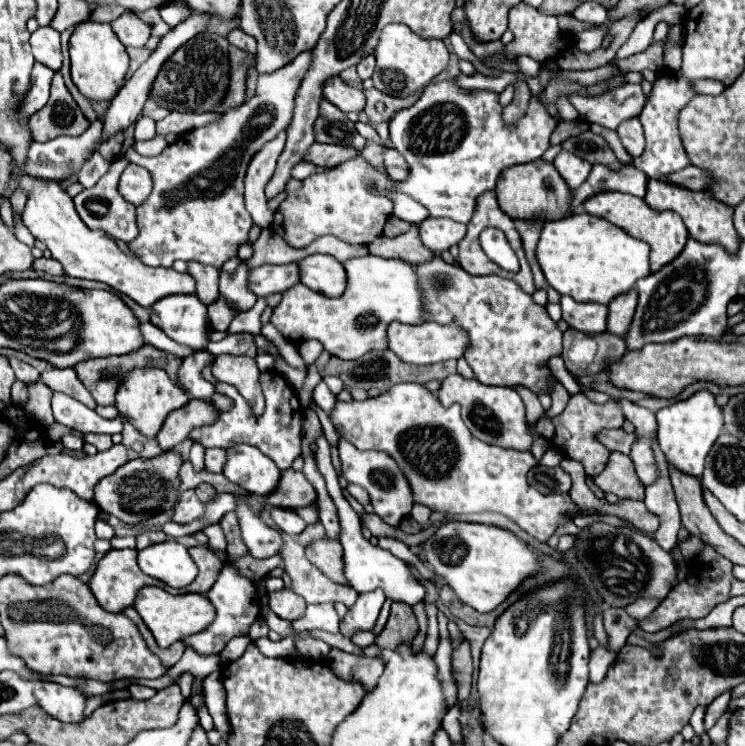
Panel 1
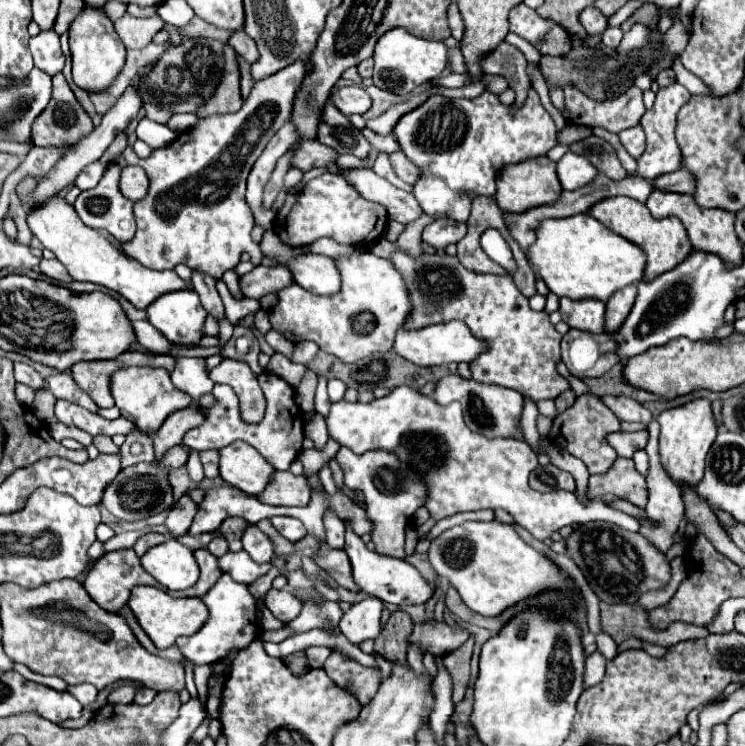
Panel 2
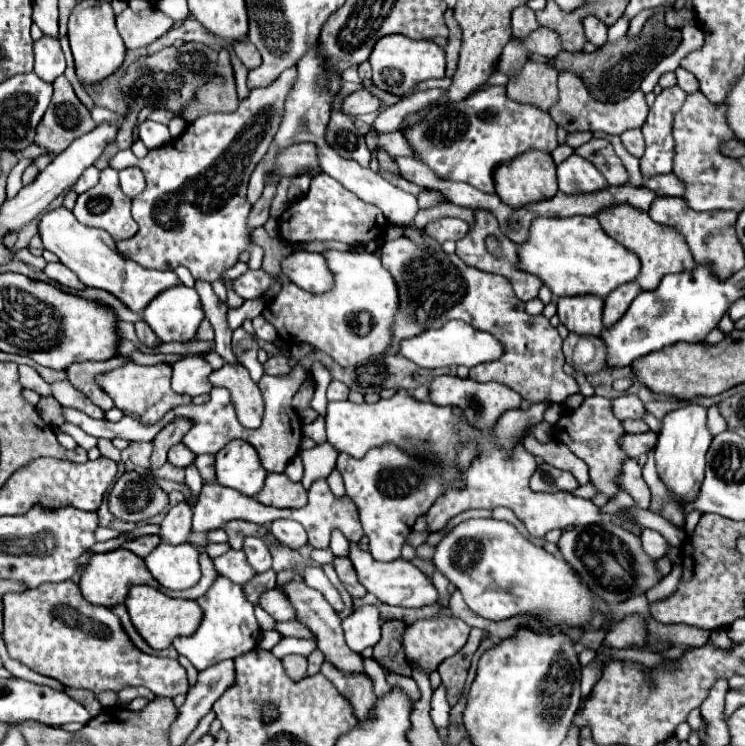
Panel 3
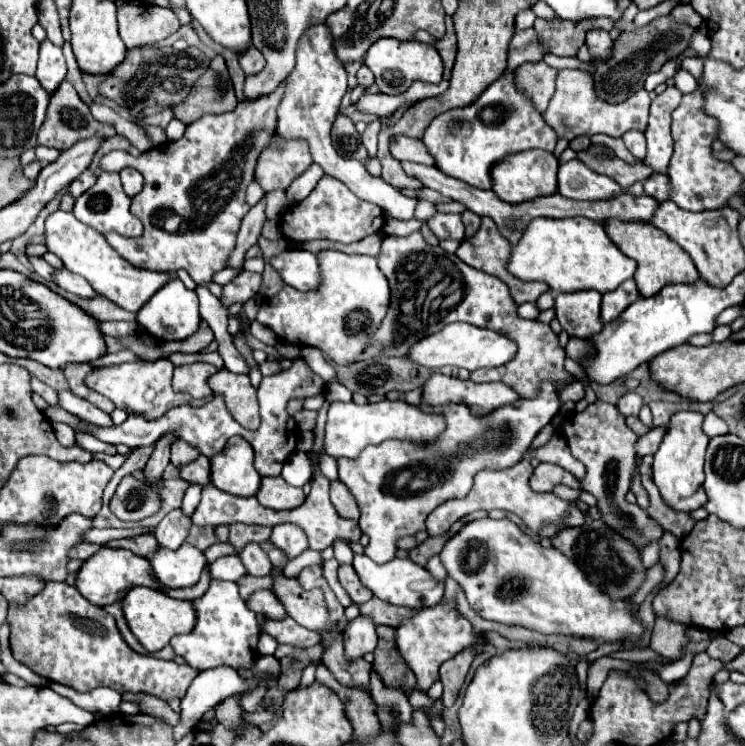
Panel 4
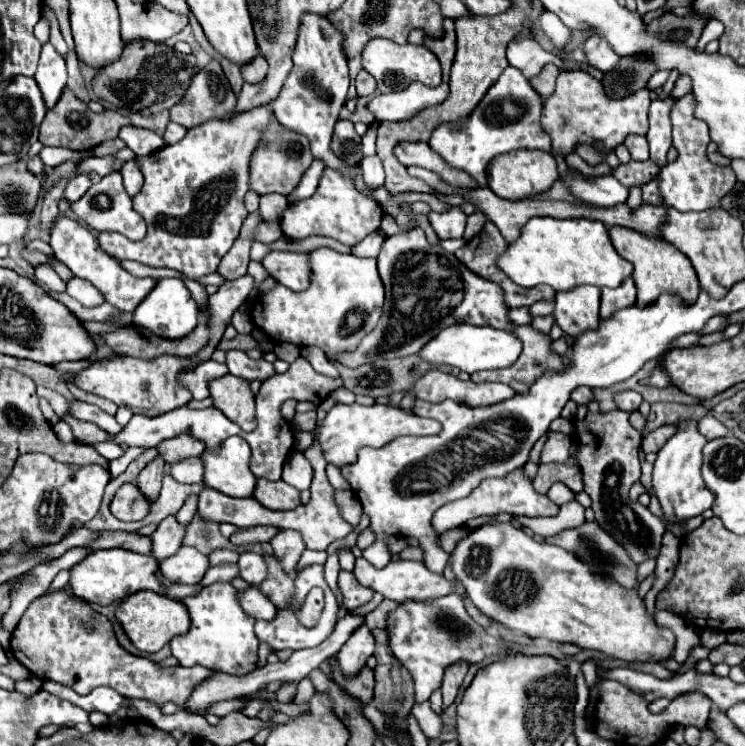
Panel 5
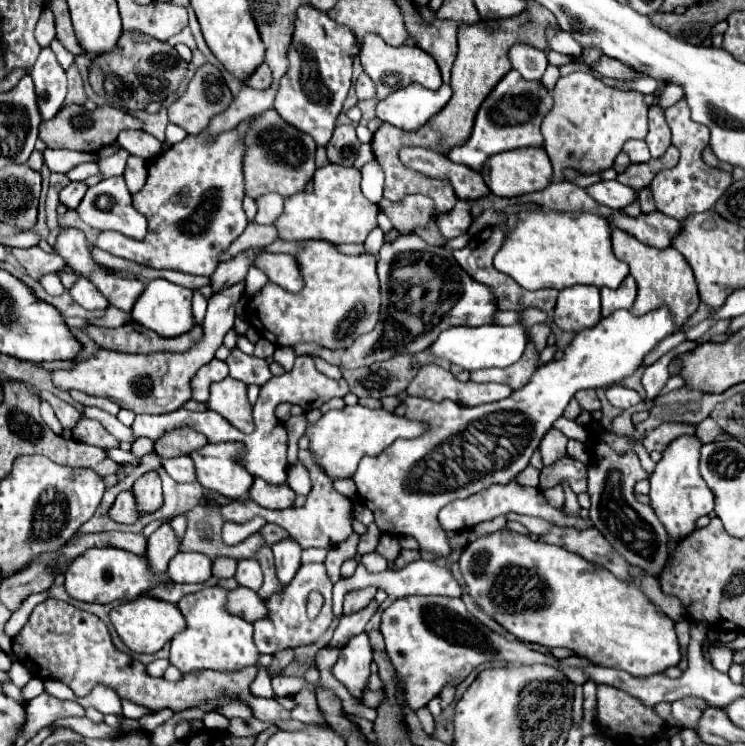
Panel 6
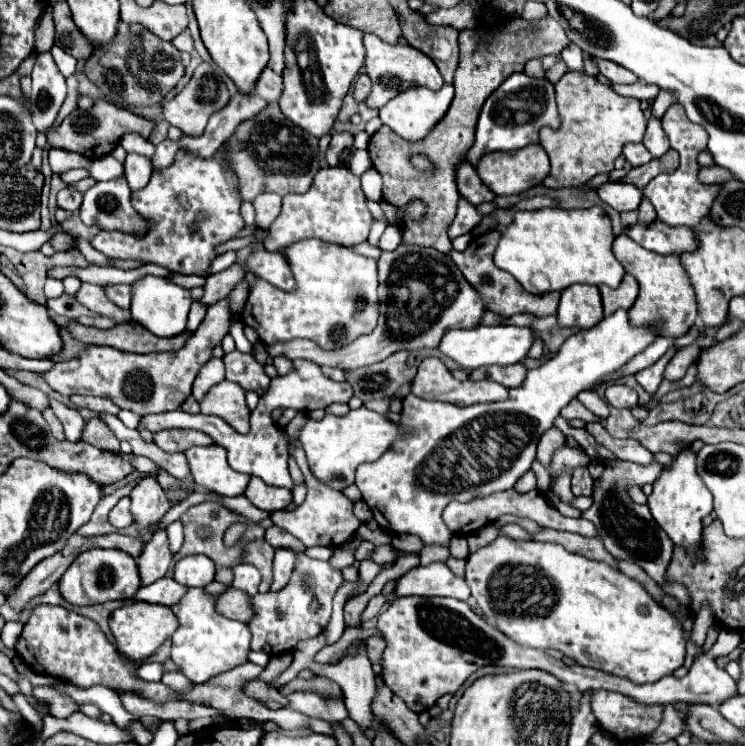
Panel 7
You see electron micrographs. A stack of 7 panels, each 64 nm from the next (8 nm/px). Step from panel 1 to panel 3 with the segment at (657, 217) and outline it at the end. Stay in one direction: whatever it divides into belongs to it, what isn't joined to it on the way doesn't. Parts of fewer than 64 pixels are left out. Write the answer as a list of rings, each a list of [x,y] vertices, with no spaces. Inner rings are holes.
[[[612,204],[612,208],[598,212],[596,218],[600,220],[600,226],[604,228],[604,232],[608,236],[618,240],[622,246],[626,246],[634,254],[638,254],[638,258],[642,262],[642,270],[640,270],[640,276],[636,278],[636,282],[644,290],[656,288],[664,274],[682,272],[686,268],[692,268],[692,264],[694,264],[690,248],[684,244],[684,238],[680,236],[680,232],[672,232],[672,228],[664,228],[664,224],[656,224],[648,216],[648,212],[640,212],[640,208],[632,208],[630,204]]]

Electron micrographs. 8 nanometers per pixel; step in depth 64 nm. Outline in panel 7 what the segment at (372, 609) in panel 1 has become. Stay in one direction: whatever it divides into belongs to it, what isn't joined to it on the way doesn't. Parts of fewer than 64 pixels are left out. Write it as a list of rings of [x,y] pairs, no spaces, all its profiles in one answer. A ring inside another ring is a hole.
[[[366,642],[356,644],[356,656],[344,656],[340,664],[314,668],[316,674],[328,676],[336,684],[340,684],[344,692],[344,704],[350,712],[350,718],[360,724],[362,730],[370,728],[374,722],[370,704],[374,698],[374,672],[366,652]]]

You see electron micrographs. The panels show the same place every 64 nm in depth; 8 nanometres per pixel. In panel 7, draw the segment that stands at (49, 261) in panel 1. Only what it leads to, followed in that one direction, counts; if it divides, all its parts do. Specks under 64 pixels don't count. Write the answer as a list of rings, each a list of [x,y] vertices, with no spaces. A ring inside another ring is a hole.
[[[82,282],[80,290],[74,296],[82,306],[86,306],[90,312],[96,312],[100,316],[110,316],[116,322],[128,322],[130,320],[130,312],[118,308],[116,304],[112,304],[106,296],[102,286],[90,284],[90,282]]]

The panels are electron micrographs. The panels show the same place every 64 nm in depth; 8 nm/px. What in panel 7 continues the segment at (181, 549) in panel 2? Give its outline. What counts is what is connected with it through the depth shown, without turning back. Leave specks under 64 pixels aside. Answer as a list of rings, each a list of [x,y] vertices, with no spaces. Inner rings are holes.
[[[204,554],[184,556],[174,564],[174,580],[184,586],[204,588],[214,580],[214,572],[216,572],[214,562]]]

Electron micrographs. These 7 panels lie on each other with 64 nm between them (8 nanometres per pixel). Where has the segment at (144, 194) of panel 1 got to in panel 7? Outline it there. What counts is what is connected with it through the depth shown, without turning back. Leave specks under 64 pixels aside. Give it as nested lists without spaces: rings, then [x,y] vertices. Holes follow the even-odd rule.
[[[126,154],[124,168],[124,178],[128,180],[132,192],[144,188],[152,176],[152,162],[140,154]]]

